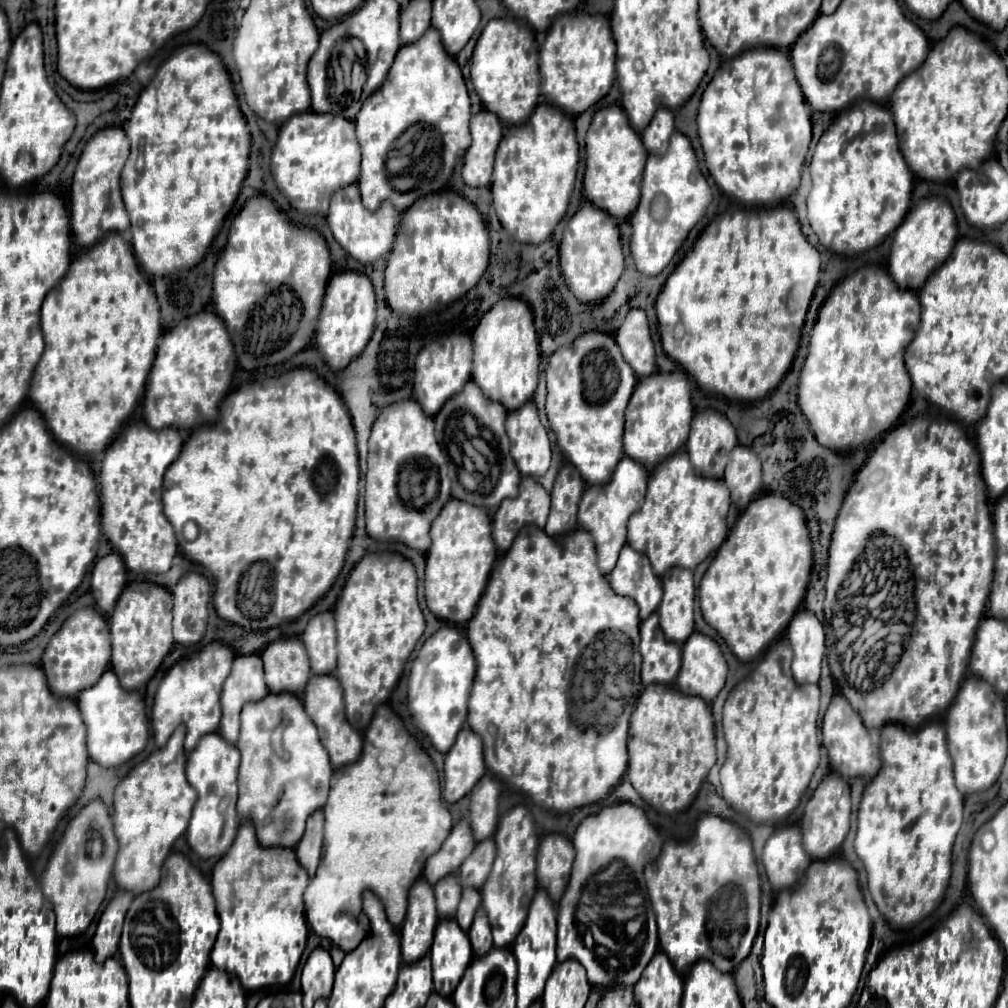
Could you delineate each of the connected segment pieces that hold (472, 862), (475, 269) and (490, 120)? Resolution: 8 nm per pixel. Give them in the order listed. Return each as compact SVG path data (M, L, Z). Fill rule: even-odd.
M486 838L484 842L476 844L476 850L464 860L460 866L460 878L464 886L482 888L484 878L488 876L488 870L492 868L492 862L496 858L496 844L492 838Z
M454 190L426 194L402 212L386 266L384 290L388 306L398 314L418 316L438 304L450 304L480 280L488 256L488 228L478 208Z
M480 110L470 120L472 144L462 156L462 178L468 186L490 186L494 152L502 138L502 122L490 110Z

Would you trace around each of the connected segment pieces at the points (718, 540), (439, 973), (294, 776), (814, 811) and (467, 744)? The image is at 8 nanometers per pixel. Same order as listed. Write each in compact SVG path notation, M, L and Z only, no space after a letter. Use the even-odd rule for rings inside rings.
M676 452L652 470L646 500L628 520L628 544L640 552L646 552L658 576L672 566L694 570L724 542L728 534L728 508L730 494L724 480L696 474L688 452Z
M442 918L436 926L430 948L434 990L440 996L452 996L472 956L474 950L468 942L468 934L458 926L454 918Z
M280 692L280 694L268 694L258 702L246 702L242 708L242 730L240 738L236 742L242 760L238 770L238 816L252 818L256 826L256 836L262 846L282 846L282 848L294 848L298 840L304 834L304 822L312 810L318 810L324 806L330 790L330 776L332 766L328 760L328 752L318 740L316 726L310 722L310 718L304 714L302 702L296 694ZM280 724L286 724L284 728L284 744L274 740L274 732Z
M828 772L820 786L814 790L812 798L808 800L802 816L802 836L804 836L804 850L808 850L810 858L828 858L838 852L842 840L850 828L850 784L838 772Z
M464 726L454 742L454 746L446 752L444 760L444 800L456 802L464 794L468 794L474 784L484 776L484 752L480 736L474 734L468 726Z

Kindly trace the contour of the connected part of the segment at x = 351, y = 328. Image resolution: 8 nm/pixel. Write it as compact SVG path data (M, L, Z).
M352 270L332 276L316 328L316 348L322 350L324 360L330 364L332 370L348 366L348 362L364 350L368 338L372 336L374 320L376 320L376 296L370 278L366 274Z

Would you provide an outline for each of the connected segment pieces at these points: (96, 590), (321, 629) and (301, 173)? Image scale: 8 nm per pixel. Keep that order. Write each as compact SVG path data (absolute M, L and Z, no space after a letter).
M118 552L100 558L92 570L92 596L102 614L110 614L120 590L126 584L126 566Z
M332 610L316 614L308 622L300 640L304 642L308 650L310 666L314 674L334 672L336 668L336 620L334 620Z
M314 110L292 116L280 126L270 164L274 180L292 208L326 214L332 192L340 186L354 184L360 176L360 146L354 134L354 122L340 114L320 114Z

